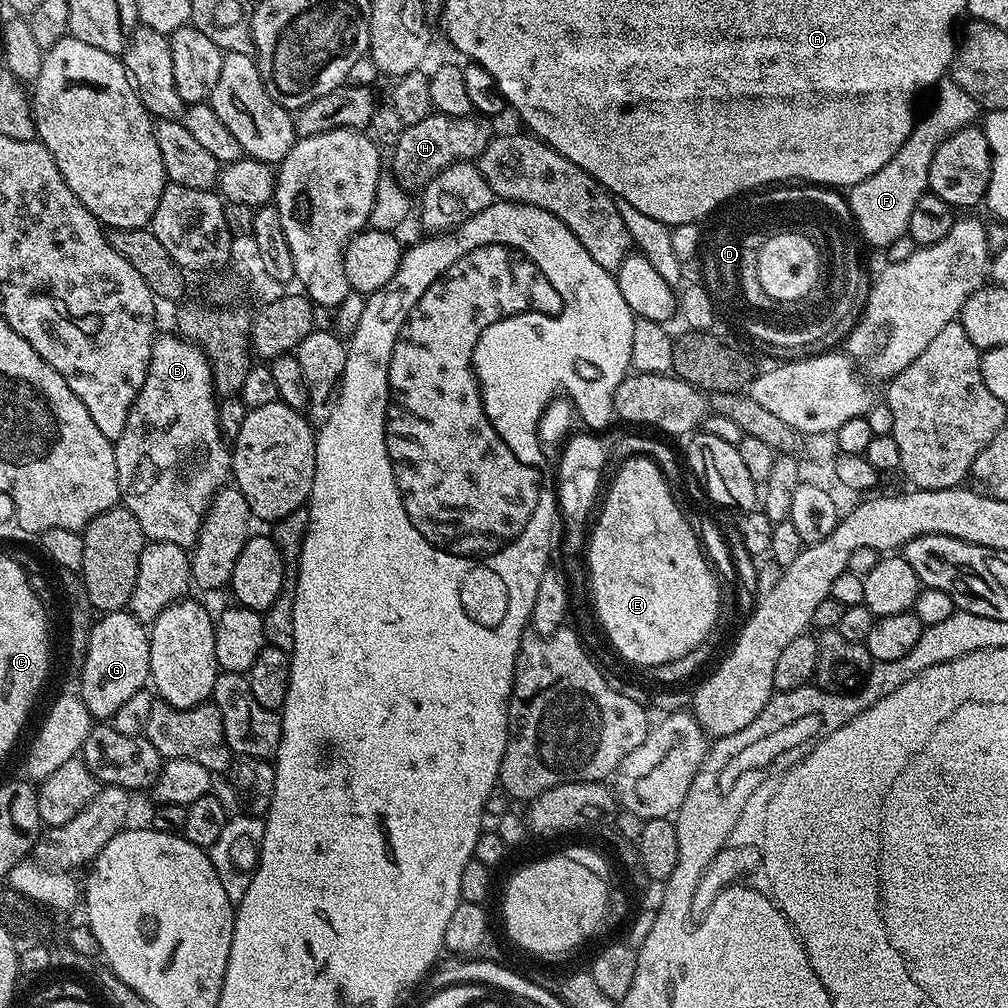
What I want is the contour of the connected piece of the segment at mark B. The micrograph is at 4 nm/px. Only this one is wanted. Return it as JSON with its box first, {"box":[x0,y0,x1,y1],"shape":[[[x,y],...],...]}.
{"box":[114,334,232,550],"shape":[[[179,334],[157,335],[152,343],[152,357],[140,393],[128,411],[126,428],[114,443],[118,462],[118,486],[123,507],[138,518],[149,541],[174,542],[185,550],[195,544],[204,515],[214,494],[229,483],[232,454],[229,441],[218,422],[218,397],[212,384],[212,368],[197,344]]]}

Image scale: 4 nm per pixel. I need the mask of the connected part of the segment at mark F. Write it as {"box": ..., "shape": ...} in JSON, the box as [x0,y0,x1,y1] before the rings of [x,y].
{"box":[846,80,977,250],"shape":[[[941,80],[935,92],[936,105],[921,120],[919,117],[915,121],[912,132],[894,154],[894,158],[890,158],[890,162],[886,162],[886,166],[882,166],[878,174],[870,174],[870,178],[847,189],[846,199],[851,219],[856,222],[857,230],[864,235],[865,245],[873,244],[880,250],[886,250],[890,242],[894,242],[894,238],[906,235],[910,226],[910,213],[914,211],[914,202],[918,202],[918,198],[922,198],[929,191],[928,162],[934,158],[937,143],[945,140],[950,130],[977,123],[977,101],[962,86],[956,84],[955,80]]]}

